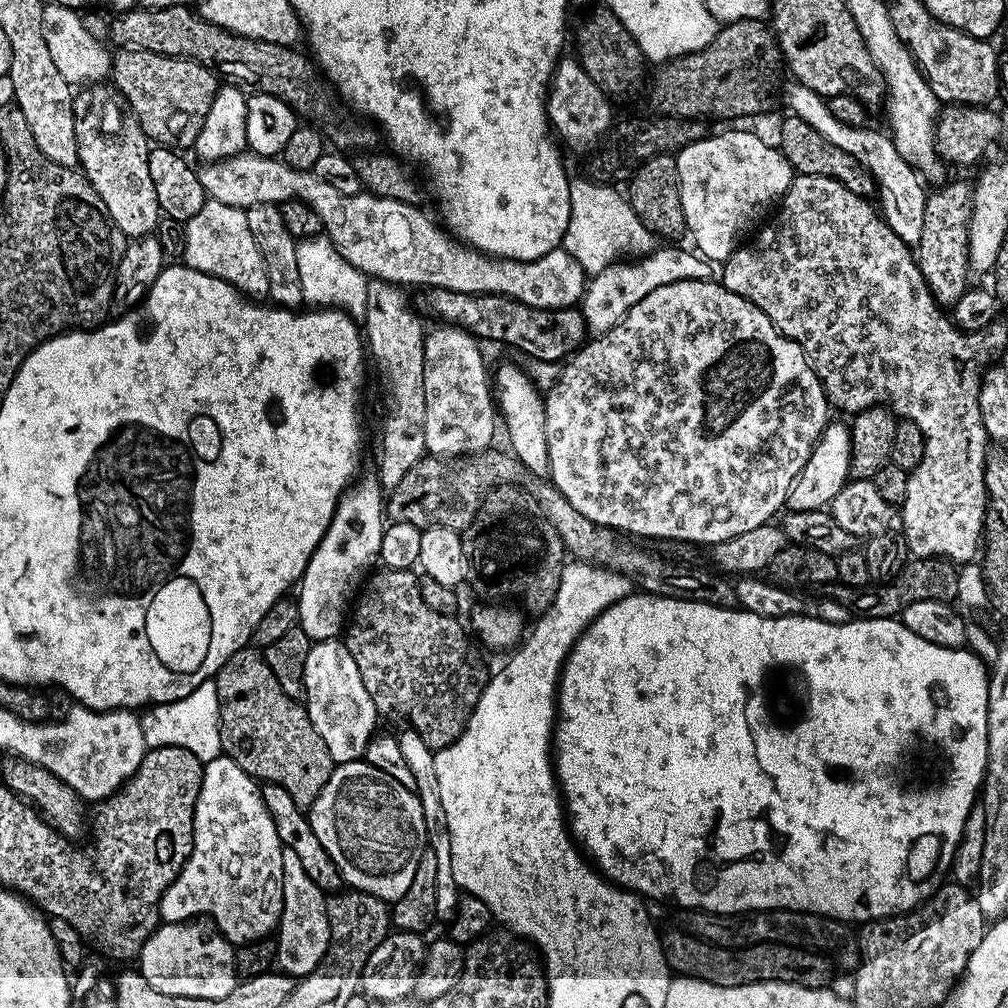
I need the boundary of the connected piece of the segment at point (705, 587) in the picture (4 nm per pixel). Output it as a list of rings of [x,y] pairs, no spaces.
[[[493,446],[465,460],[425,455],[424,459],[418,462],[418,466],[414,466],[414,470],[406,474],[406,478],[402,478],[402,482],[398,482],[398,486],[394,486],[387,493],[387,519],[409,523],[421,530],[434,526],[463,530],[470,526],[491,488],[498,488],[502,484],[519,486],[528,493],[539,515],[544,517],[549,526],[556,529],[558,538],[564,544],[565,553],[573,561],[609,568],[610,571],[631,580],[639,591],[648,592],[652,596],[706,602],[719,608],[737,607],[736,590],[727,575],[717,574],[715,571],[699,572],[698,569],[687,568],[684,564],[671,564],[660,556],[651,556],[646,549],[636,545],[639,543],[625,538],[613,528],[592,524],[588,518],[578,514],[578,510],[574,510],[574,506],[570,506],[570,502],[566,502],[564,495],[547,479],[529,472],[511,451],[499,452],[498,448]]]

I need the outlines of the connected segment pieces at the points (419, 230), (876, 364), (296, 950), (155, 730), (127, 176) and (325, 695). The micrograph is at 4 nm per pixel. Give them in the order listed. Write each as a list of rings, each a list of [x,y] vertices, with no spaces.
[[[245,150],[226,160],[214,160],[205,163],[199,169],[200,181],[207,199],[226,202],[226,206],[249,208],[259,204],[281,205],[291,200],[310,206],[318,214],[323,235],[336,247],[338,254],[350,262],[359,272],[369,278],[387,280],[389,284],[409,286],[420,284],[421,289],[442,288],[454,290],[455,293],[498,293],[500,296],[512,297],[524,305],[535,309],[564,309],[577,307],[587,288],[588,275],[571,254],[561,246],[543,255],[542,258],[529,261],[516,261],[500,257],[485,256],[484,253],[453,238],[435,219],[431,220],[423,207],[394,198],[373,196],[361,190],[358,194],[338,194],[330,182],[322,182],[316,173],[308,170],[292,169],[286,161],[275,156],[257,156],[251,150]]]
[[[793,175],[787,194],[783,200],[779,201],[780,213],[777,214],[776,221],[773,224],[765,223],[751,239],[741,243],[740,247],[730,253],[727,260],[723,261],[722,283],[726,290],[730,290],[734,294],[746,298],[754,306],[758,306],[758,310],[767,314],[770,322],[774,322],[774,326],[783,336],[799,342],[808,358],[808,363],[811,364],[817,378],[820,379],[820,384],[824,387],[824,394],[833,409],[841,408],[842,411],[848,412],[847,414],[855,414],[861,412],[863,408],[874,408],[883,401],[880,399],[883,398],[885,392],[888,395],[889,402],[887,401],[887,403],[890,405],[891,411],[897,417],[913,420],[920,427],[926,442],[926,450],[922,454],[920,465],[913,472],[908,473],[908,485],[902,503],[902,510],[904,510],[903,543],[906,545],[907,551],[916,558],[943,558],[952,561],[956,566],[968,564],[972,559],[973,563],[977,559],[978,549],[982,544],[984,517],[986,509],[989,507],[988,496],[984,492],[984,461],[990,448],[990,441],[988,432],[982,426],[982,414],[978,410],[980,378],[986,364],[986,361],[980,357],[984,352],[984,344],[982,341],[976,340],[980,338],[969,339],[947,315],[944,317],[940,313],[943,312],[941,305],[937,304],[936,299],[930,294],[916,265],[913,249],[904,244],[902,238],[898,238],[898,234],[894,234],[894,230],[890,230],[883,215],[873,205],[872,209],[868,204],[871,203],[865,197],[846,190],[846,186],[834,178]]]
[[[285,848],[282,854],[282,874],[282,914],[274,936],[276,964],[279,971],[293,978],[303,978],[317,971],[328,955],[332,931],[326,918],[326,893],[314,882],[310,882],[310,874],[306,874],[298,854],[289,848]]]
[[[215,679],[202,682],[186,698],[178,698],[169,704],[158,704],[149,707],[140,716],[140,725],[144,735],[144,743],[148,748],[162,746],[178,746],[190,750],[203,765],[218,759],[222,754],[220,746],[220,707],[218,706],[218,690]]]
[[[111,83],[84,86],[75,93],[72,102],[76,159],[84,177],[102,198],[114,226],[125,238],[151,236],[162,217],[158,194],[150,178],[148,153],[150,141],[142,130],[134,110],[126,98]]]
[[[340,638],[315,641],[306,654],[303,673],[303,699],[308,717],[314,730],[318,730],[322,742],[326,742],[333,765],[361,759],[377,731],[378,713],[366,685],[362,683],[362,674],[358,670],[358,662],[354,662],[354,654],[350,654]]]

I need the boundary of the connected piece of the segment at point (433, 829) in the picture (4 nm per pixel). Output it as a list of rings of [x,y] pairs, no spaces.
[[[411,730],[399,733],[402,758],[406,758],[406,766],[410,766],[410,774],[414,774],[414,789],[416,797],[420,799],[422,814],[428,831],[428,848],[434,854],[434,862],[438,866],[434,889],[434,906],[437,917],[444,922],[451,921],[456,914],[456,906],[462,895],[454,882],[454,874],[450,870],[450,830],[446,826],[446,810],[442,810],[442,798],[438,794],[438,778],[434,778],[434,758],[436,752],[428,748],[422,738]]]

